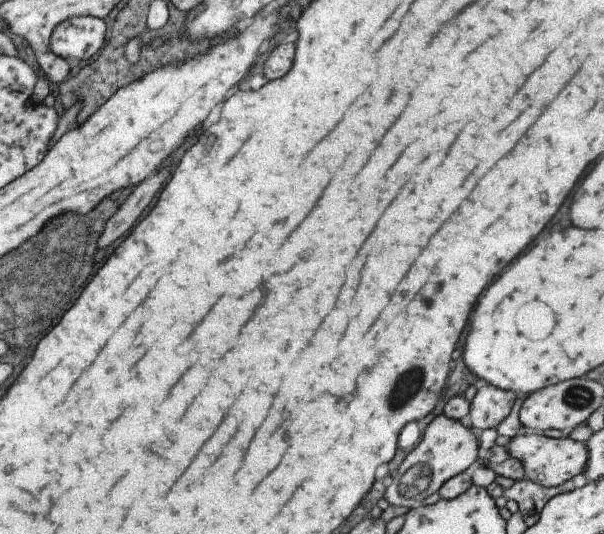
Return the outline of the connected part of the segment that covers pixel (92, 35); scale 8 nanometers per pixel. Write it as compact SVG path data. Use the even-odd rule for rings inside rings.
M93 16L68 17L56 25L49 40L54 54L64 58L88 60L104 44L108 26L104 19Z

